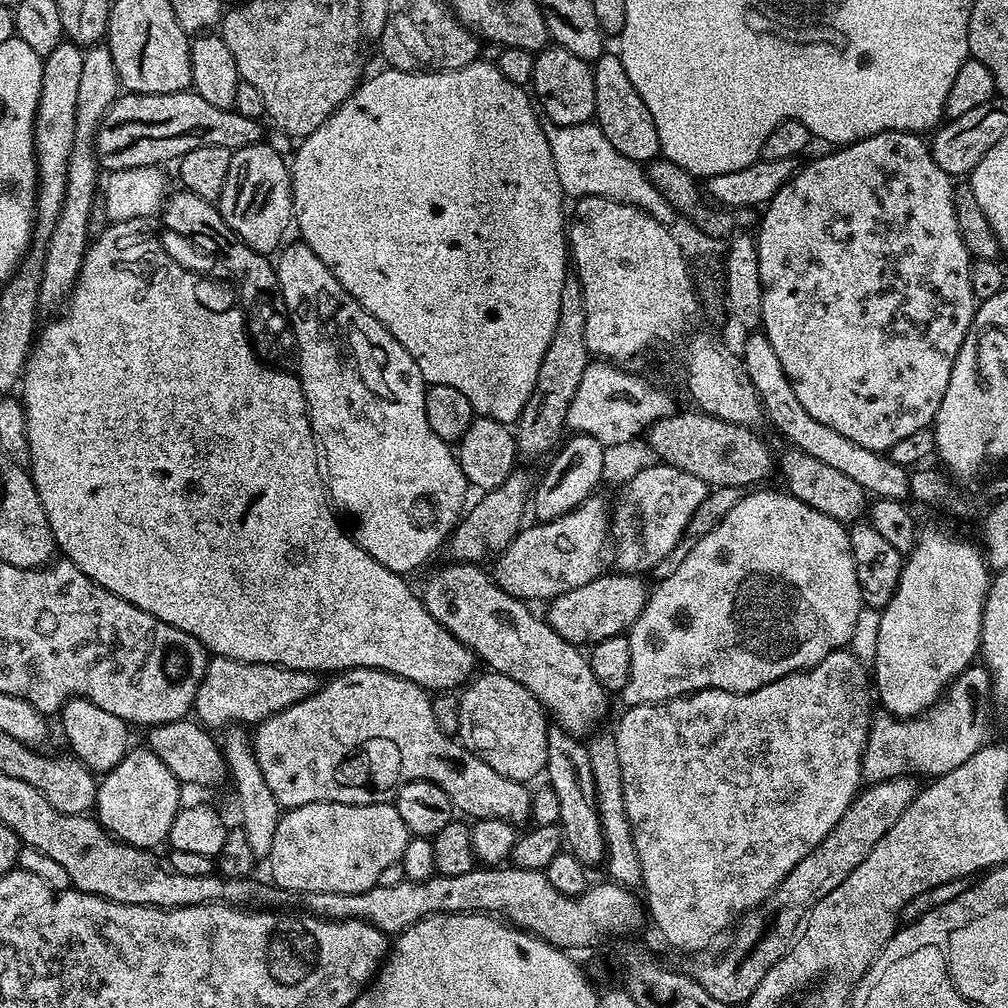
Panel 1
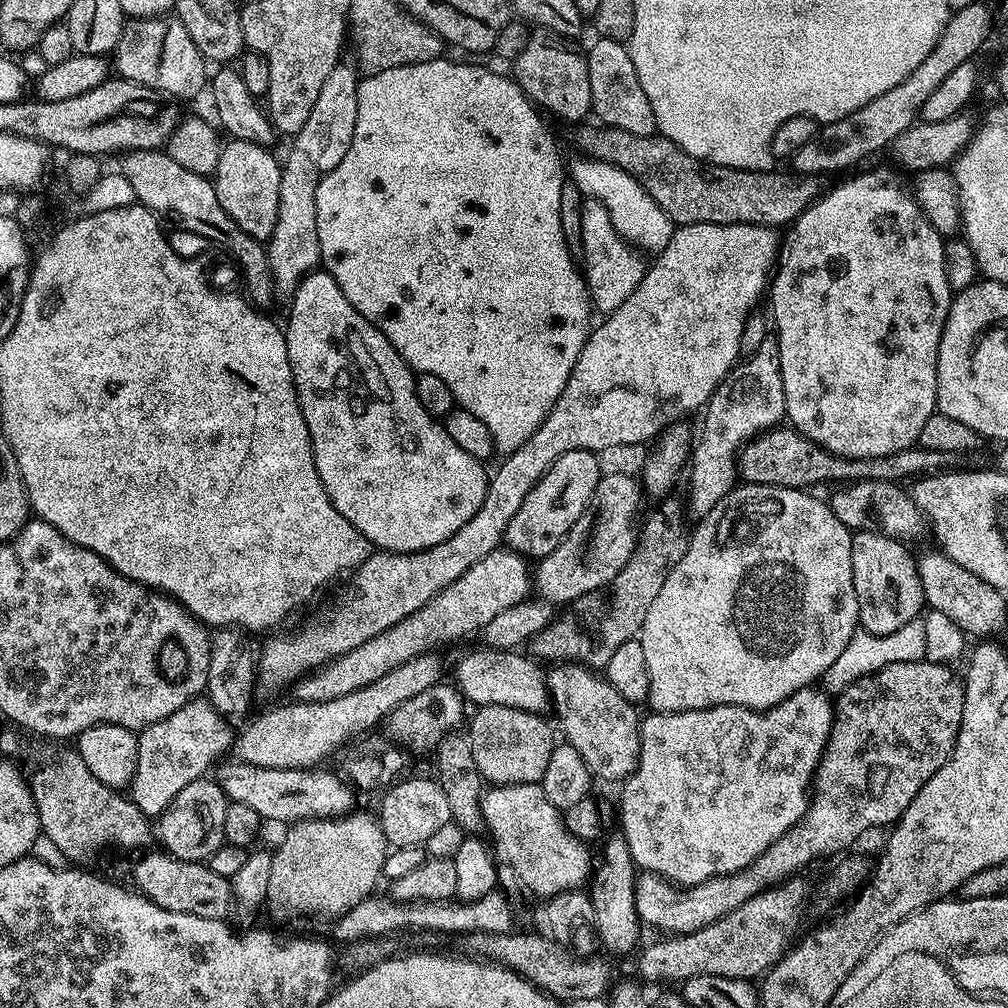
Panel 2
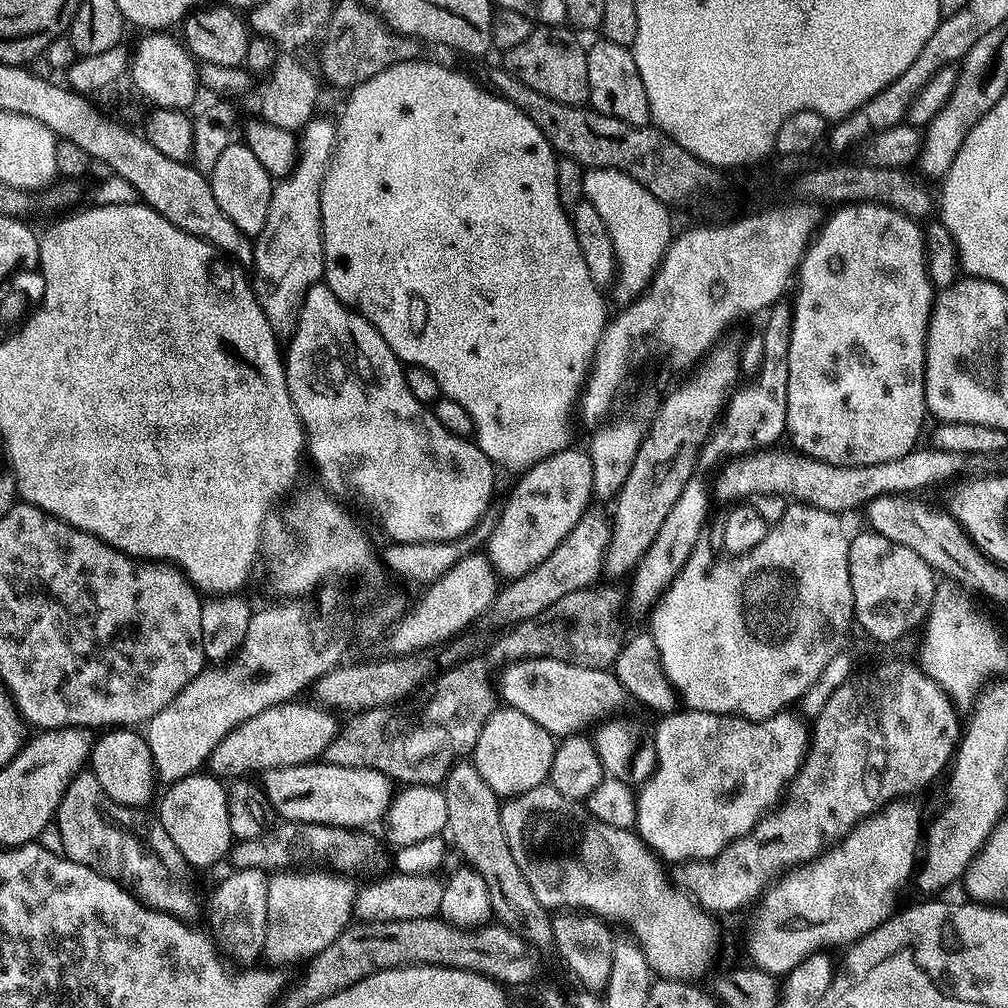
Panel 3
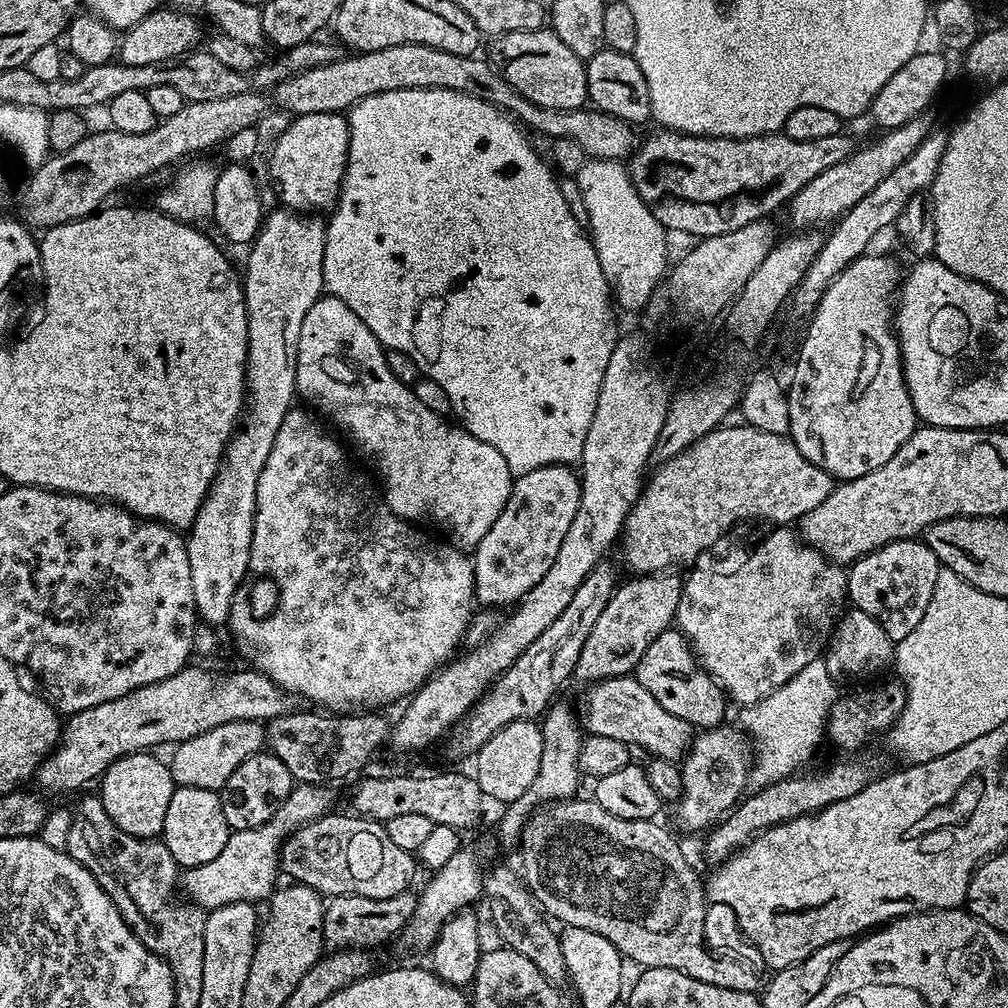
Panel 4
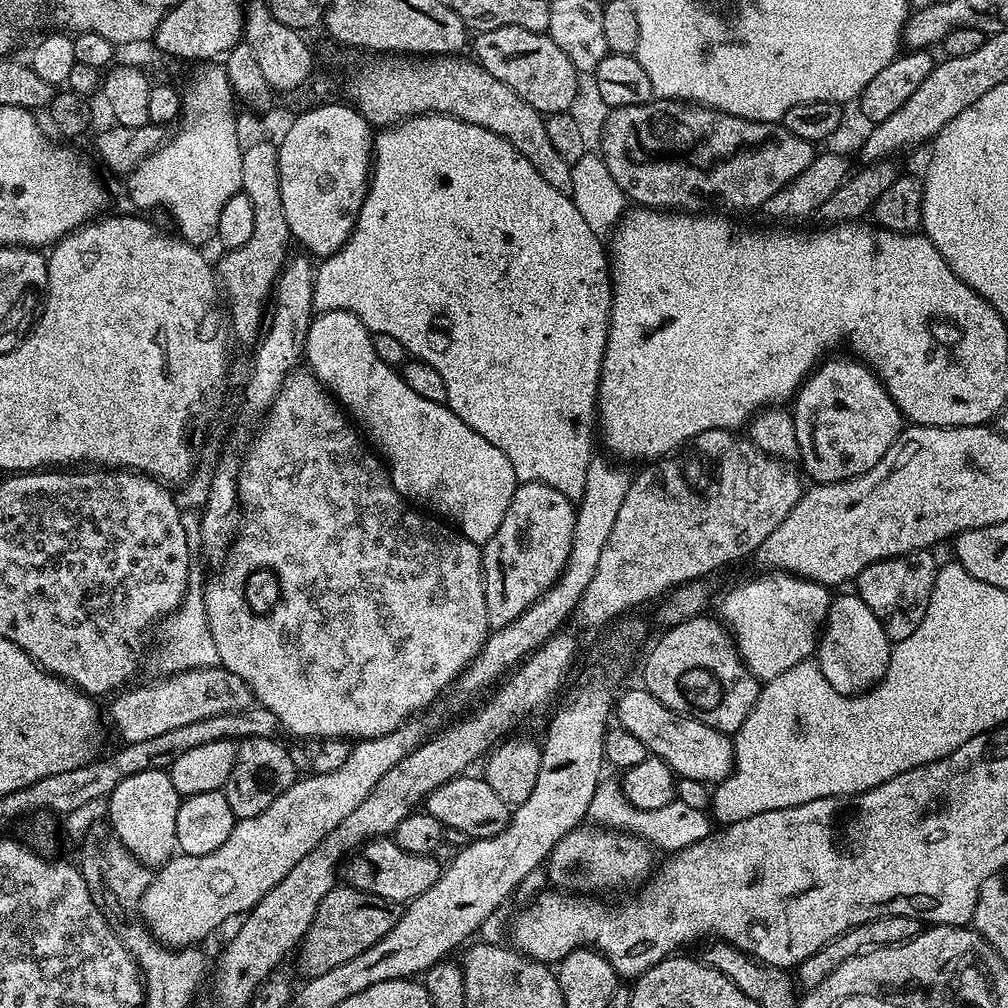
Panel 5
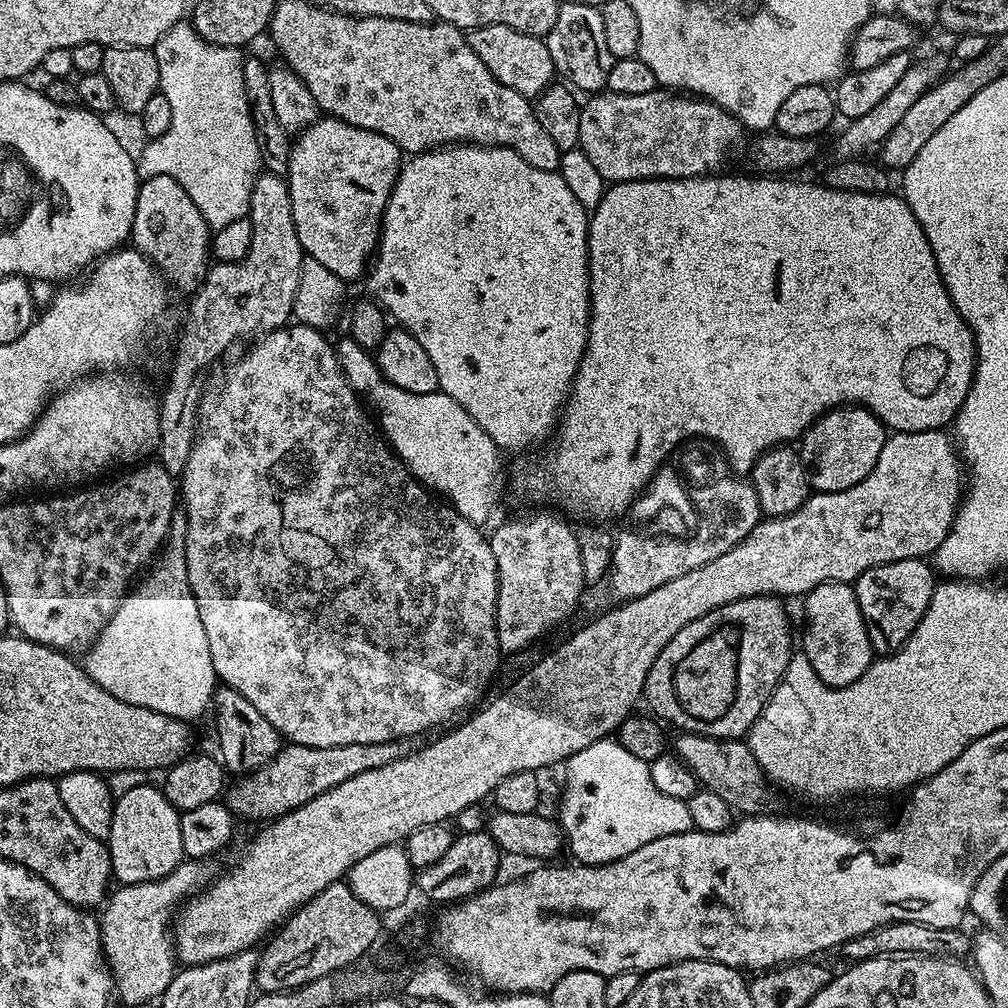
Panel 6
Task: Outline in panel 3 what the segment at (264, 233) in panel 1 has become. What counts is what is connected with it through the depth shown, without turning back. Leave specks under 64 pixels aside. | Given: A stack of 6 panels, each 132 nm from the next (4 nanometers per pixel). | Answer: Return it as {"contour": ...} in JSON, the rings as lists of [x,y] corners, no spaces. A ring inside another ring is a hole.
{"contour":[[[244,142],[227,146],[214,163],[210,179],[214,198],[218,198],[218,206],[222,206],[222,214],[226,214],[226,218],[230,218],[230,222],[234,222],[234,226],[238,226],[238,230],[242,230],[242,234],[246,234],[250,238],[259,236],[262,226],[266,226],[266,214],[270,210],[274,180],[266,170],[262,170],[262,162],[258,162],[258,158],[254,158],[254,150],[250,150],[247,143]]]}

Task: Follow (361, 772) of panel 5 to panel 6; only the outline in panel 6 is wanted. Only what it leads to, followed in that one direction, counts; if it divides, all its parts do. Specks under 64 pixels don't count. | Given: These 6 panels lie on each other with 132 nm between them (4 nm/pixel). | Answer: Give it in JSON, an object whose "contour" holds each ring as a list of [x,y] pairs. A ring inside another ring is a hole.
{"contour":[[[185,859],[169,876],[163,876],[160,880],[151,880],[150,882],[138,882],[137,884],[125,884],[117,887],[117,892],[113,891],[111,895],[107,897],[106,903],[103,905],[102,911],[104,916],[99,917],[100,921],[100,941],[104,947],[104,959],[108,962],[108,969],[112,971],[112,979],[114,981],[114,992],[124,1004],[144,1004],[147,1000],[152,1002],[159,1001],[160,997],[164,995],[166,986],[170,986],[173,976],[178,971],[178,961],[176,959],[176,949],[174,947],[173,937],[170,935],[170,925],[173,923],[174,917],[177,915],[178,909],[191,897],[193,894],[200,891],[213,879],[214,871],[212,872],[211,863],[203,860],[190,860]]]}

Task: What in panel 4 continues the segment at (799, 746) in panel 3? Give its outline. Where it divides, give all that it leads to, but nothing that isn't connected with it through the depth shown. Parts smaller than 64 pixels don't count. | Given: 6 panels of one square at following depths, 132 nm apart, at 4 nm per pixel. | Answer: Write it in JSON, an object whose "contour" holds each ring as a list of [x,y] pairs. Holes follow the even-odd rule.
{"contour":[[[721,726],[701,731],[693,739],[692,747],[682,761],[681,782],[684,785],[684,792],[680,795],[675,805],[676,812],[692,828],[704,828],[708,830],[717,822],[724,819],[738,801],[745,795],[744,787],[750,784],[750,744],[743,731],[735,727]]]}

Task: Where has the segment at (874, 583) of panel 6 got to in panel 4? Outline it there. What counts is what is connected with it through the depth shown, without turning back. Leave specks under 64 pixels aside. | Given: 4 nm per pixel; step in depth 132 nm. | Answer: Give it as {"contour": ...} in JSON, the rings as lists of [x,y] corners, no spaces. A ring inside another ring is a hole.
{"contour":[[[919,539],[895,540],[847,569],[848,600],[852,608],[870,614],[893,642],[901,640],[918,626],[922,614],[926,614],[941,566],[939,558]]]}

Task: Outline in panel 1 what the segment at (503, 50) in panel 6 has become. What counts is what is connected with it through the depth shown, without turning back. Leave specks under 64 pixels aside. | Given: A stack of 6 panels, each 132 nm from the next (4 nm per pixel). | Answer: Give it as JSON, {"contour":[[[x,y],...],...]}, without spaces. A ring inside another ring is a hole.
{"contour":[[[559,46],[544,48],[535,53],[535,57],[530,92],[538,107],[546,110],[554,123],[562,126],[589,123],[596,115],[593,65]]]}

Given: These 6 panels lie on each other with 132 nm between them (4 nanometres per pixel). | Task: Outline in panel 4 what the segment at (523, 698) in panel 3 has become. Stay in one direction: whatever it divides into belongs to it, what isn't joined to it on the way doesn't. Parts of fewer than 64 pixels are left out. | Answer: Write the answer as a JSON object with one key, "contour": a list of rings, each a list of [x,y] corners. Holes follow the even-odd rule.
{"contour":[[[635,675],[597,680],[589,688],[592,689],[584,700],[582,724],[591,735],[618,738],[618,742],[633,749],[645,748],[652,758],[680,762],[688,755],[694,739],[692,725],[678,718],[678,714],[670,714],[670,710],[658,706],[658,698],[654,698],[646,686],[637,682]]]}

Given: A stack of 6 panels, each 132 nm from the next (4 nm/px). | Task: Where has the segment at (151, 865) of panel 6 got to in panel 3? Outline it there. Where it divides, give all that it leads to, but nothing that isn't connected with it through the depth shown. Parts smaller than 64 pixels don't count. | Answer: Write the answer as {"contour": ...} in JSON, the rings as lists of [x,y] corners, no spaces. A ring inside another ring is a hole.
{"contour":[[[120,726],[115,730],[108,730],[104,736],[92,745],[90,757],[90,771],[102,786],[102,790],[115,804],[124,804],[128,808],[144,808],[147,800],[152,796],[152,787],[158,784],[156,768],[152,764],[152,755],[147,739],[140,736],[136,730],[129,730]]]}

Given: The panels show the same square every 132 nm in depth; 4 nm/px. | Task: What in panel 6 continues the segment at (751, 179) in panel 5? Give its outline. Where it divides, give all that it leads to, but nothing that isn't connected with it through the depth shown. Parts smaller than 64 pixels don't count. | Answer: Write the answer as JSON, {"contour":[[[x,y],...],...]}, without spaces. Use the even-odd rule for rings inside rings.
{"contour":[[[657,90],[650,94],[614,94],[603,91],[585,99],[580,109],[578,134],[580,151],[598,166],[605,182],[630,182],[631,180],[673,180],[716,174],[728,160],[732,147],[746,135],[746,129],[735,116],[712,101],[681,94],[676,90]]]}

